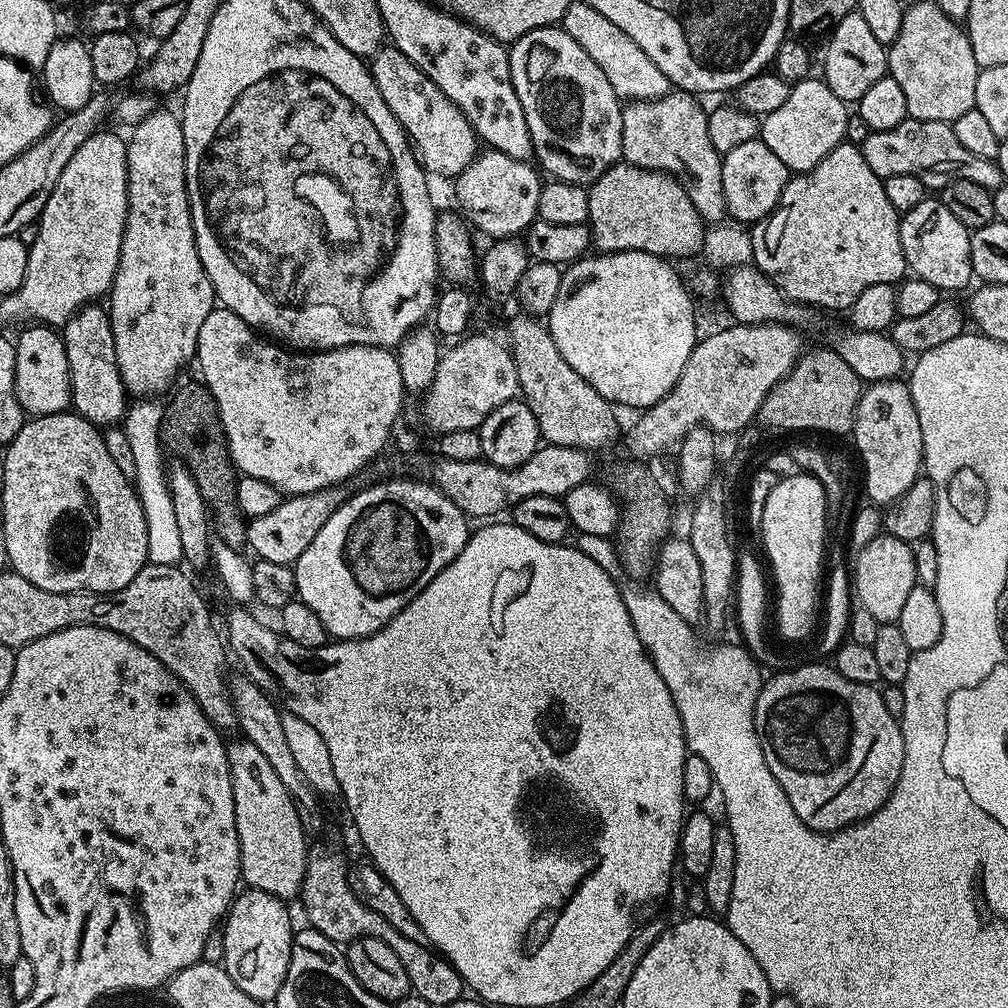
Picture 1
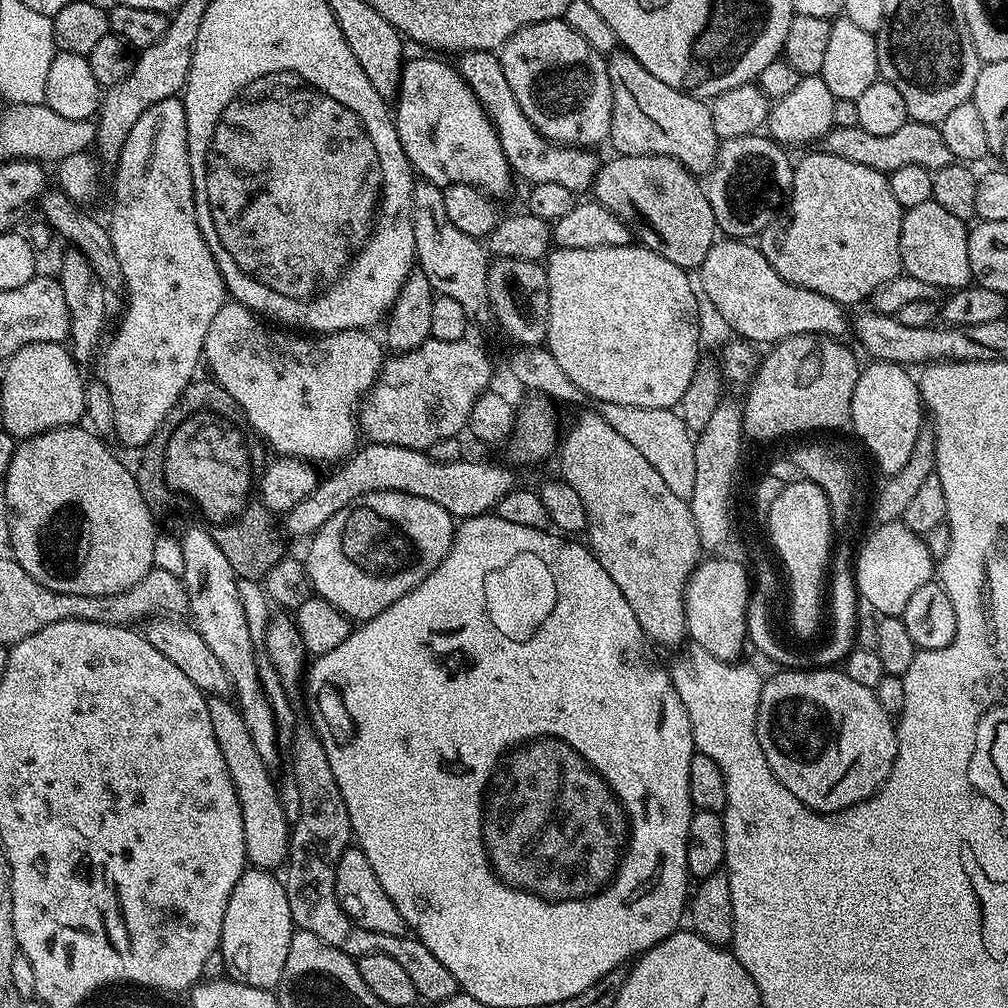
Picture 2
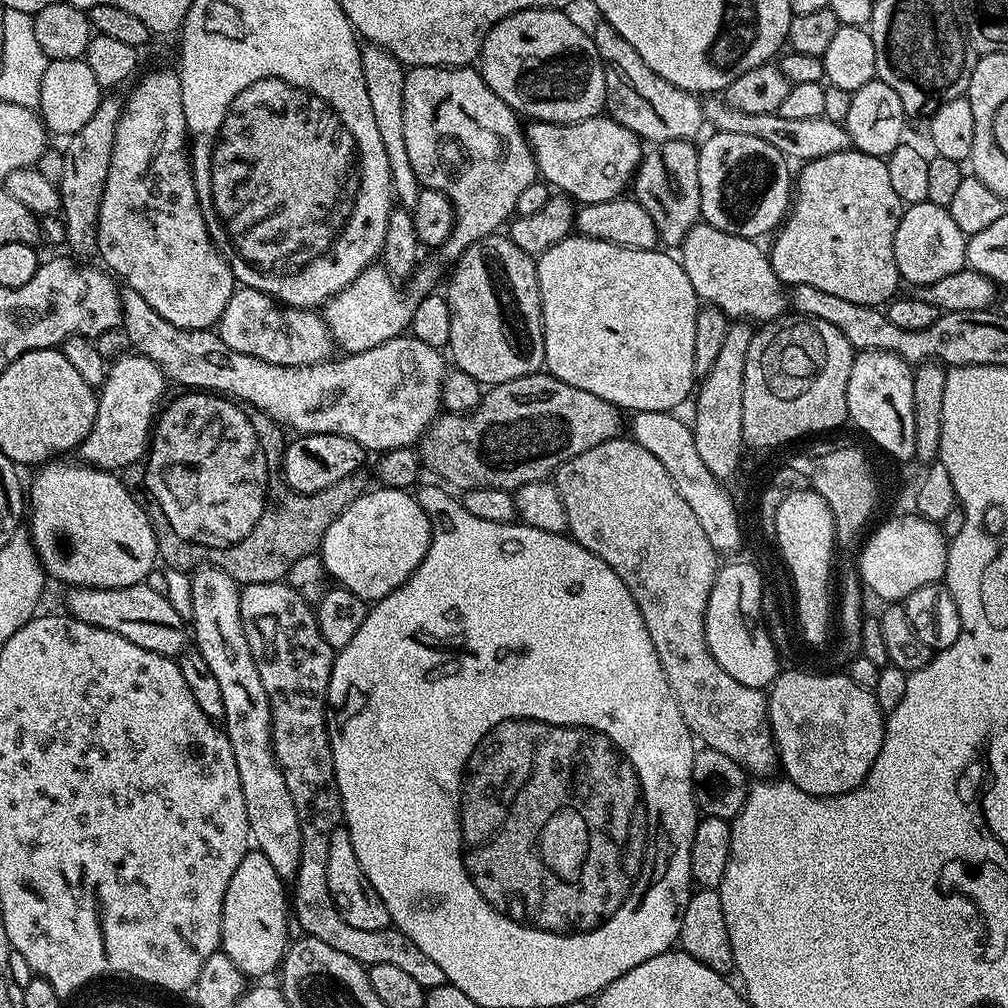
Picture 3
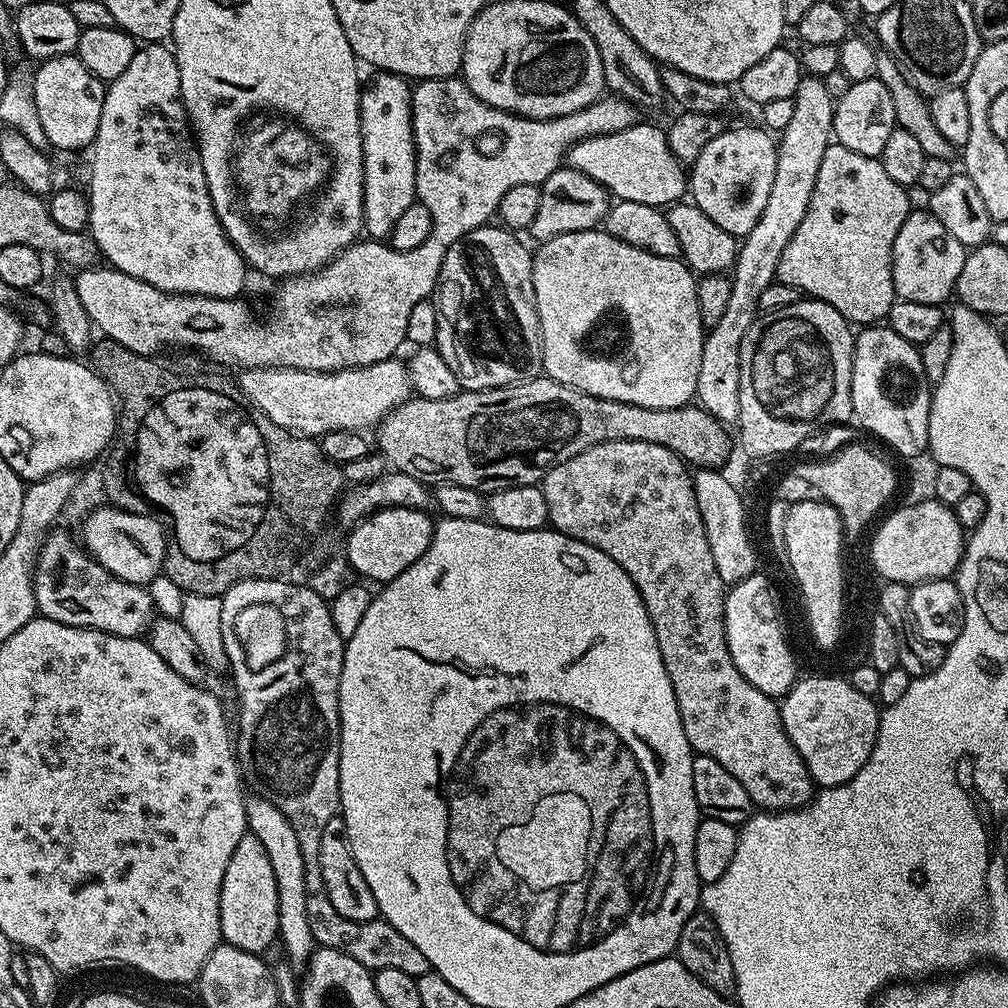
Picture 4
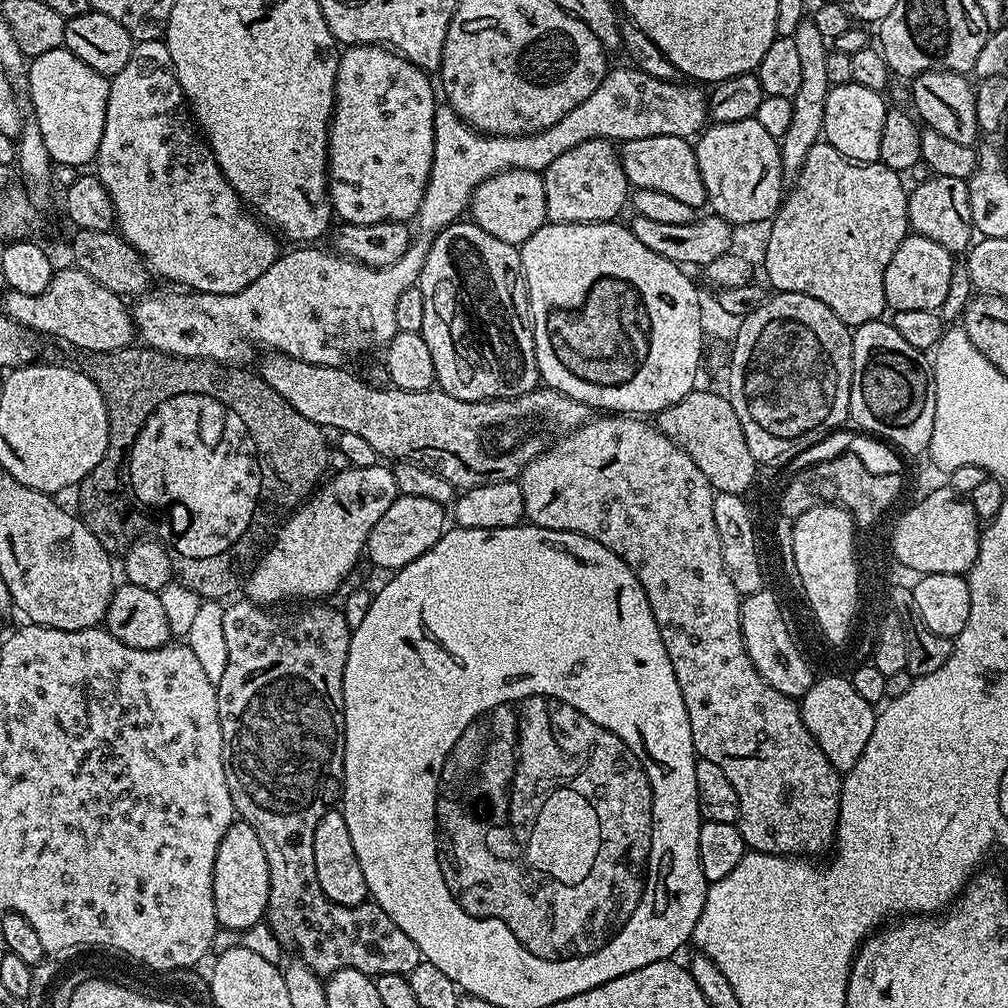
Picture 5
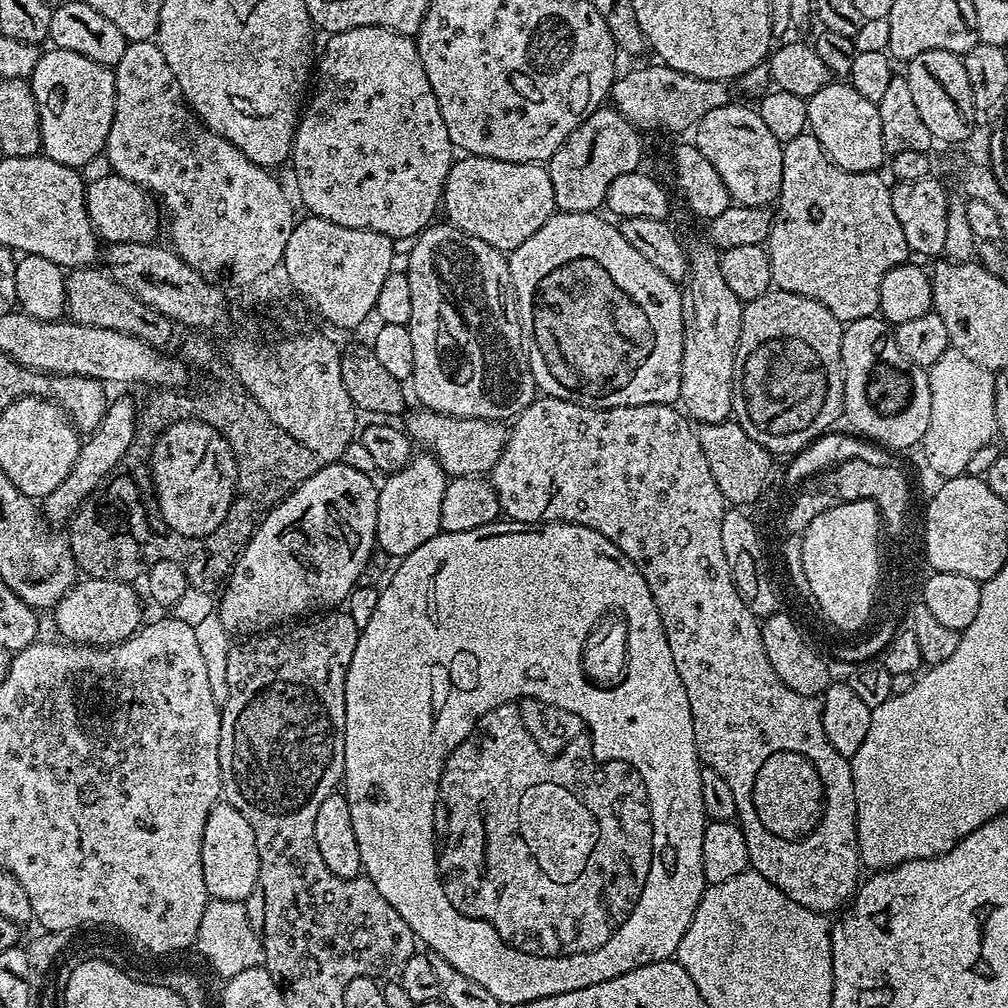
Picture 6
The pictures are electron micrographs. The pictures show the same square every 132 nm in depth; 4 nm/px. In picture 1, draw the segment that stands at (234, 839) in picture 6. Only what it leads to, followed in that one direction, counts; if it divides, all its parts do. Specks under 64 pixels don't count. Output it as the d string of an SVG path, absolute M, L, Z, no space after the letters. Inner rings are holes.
M248 888L233 899L232 907L228 909L222 924L222 966L228 971L238 990L261 1002L275 1001L278 990L282 990L282 982L286 982L294 935L288 908L289 905L276 896L266 894L257 888Z

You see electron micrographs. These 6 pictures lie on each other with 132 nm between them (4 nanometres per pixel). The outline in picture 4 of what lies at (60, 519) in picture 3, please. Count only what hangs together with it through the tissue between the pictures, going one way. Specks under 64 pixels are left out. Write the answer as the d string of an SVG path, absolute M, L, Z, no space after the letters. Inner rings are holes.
M103 506L104 508L96 508L92 513L89 514L88 517L84 520L84 540L82 536L82 544L86 549L89 556L92 557L93 560L97 560L102 567L104 567L107 572L110 574L114 574L118 579L125 580L126 582L130 582L131 584L139 584L141 586L151 585L151 580L155 578L156 575L161 575L162 569L166 564L166 528L163 523L155 515L149 514L143 516L142 514L138 514L137 512L128 512L125 508L114 508L111 506Z

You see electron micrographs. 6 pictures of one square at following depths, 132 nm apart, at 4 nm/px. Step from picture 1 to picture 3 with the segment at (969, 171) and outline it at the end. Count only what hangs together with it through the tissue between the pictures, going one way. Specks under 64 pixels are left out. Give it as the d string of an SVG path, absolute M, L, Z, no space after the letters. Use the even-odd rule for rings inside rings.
M708 98L703 101L704 119L718 132L730 134L750 134L750 138L762 138L762 142L770 142L774 150L778 150L789 161L807 162L826 158L826 154L838 154L849 151L850 141L848 129L838 122L830 122L824 115L818 118L782 118L779 112L770 114L742 114L734 111L720 98Z

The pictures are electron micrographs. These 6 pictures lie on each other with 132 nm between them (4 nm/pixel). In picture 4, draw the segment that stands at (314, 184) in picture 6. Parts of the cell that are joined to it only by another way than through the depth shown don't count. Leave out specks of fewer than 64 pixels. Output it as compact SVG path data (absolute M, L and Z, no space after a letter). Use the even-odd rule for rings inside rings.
M380 72L363 85L360 93L360 129L362 130L362 158L364 159L364 227L373 240L387 241L398 218L416 199L416 143L412 129L412 88L409 81L392 72Z

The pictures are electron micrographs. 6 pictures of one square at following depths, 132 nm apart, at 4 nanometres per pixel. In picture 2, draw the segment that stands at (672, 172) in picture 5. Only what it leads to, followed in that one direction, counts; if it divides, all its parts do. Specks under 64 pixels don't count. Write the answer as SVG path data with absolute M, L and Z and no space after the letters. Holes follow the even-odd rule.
M465 52L459 57L458 71L460 77L470 86L470 90L480 99L480 105L490 118L494 130L500 139L502 150L508 159L508 167L517 177L528 180L529 185L538 182L558 182L566 186L566 190L583 194L593 187L598 171L598 160L588 150L573 150L567 146L553 144L545 140L544 135L526 118L522 106L514 98L514 90L510 90L510 82L506 82L506 74L502 74L499 55L490 52Z

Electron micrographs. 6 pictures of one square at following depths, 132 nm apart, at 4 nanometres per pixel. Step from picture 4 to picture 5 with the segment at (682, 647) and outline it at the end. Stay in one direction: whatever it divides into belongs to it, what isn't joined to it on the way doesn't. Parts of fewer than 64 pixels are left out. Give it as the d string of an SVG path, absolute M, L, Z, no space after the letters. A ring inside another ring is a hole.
M600 414L595 418L585 420L583 426L575 432L561 435L555 441L553 448L545 450L541 456L533 455L528 465L520 471L518 483L522 490L522 502L524 503L524 515L527 523L537 524L539 528L550 530L562 530L582 534L594 542L602 542L606 550L614 550L626 566L638 578L642 590L646 590L646 598L650 602L650 610L654 610L654 622L658 622L658 634L662 634L662 642L666 646L666 654L670 654L670 666L674 666L674 678L678 678L678 686L682 690L682 702L686 702L686 714L690 718L690 734L694 738L694 750L697 757L706 762L715 762L725 772L726 778L730 778L730 786L738 793L740 803L740 818L738 827L745 845L751 851L765 852L775 856L803 857L804 852L824 852L833 847L836 827L838 826L838 814L840 813L840 786L841 773L822 754L818 742L806 730L802 722L799 703L793 697L774 690L758 674L754 662L750 662L750 654L744 648L742 638L742 622L740 621L740 592L734 590L734 582L730 582L730 574L726 574L722 562L722 542L718 542L718 526L714 526L714 489L706 474L694 466L694 458L686 454L666 434L656 429L655 423L637 418L632 414Z

